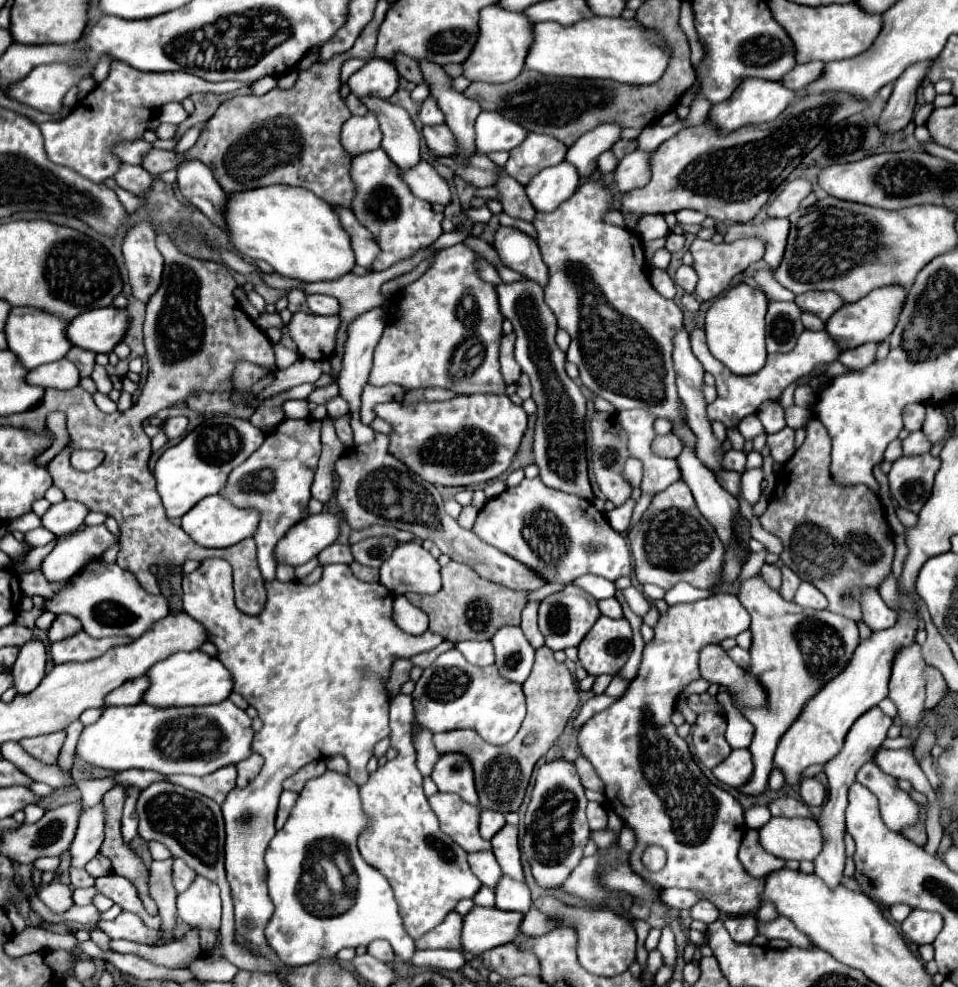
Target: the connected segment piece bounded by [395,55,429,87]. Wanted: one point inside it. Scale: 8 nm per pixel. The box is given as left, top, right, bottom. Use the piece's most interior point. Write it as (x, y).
(407, 68)

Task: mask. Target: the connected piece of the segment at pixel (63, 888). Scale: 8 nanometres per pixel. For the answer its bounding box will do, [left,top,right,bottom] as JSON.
[37,883,73,915]

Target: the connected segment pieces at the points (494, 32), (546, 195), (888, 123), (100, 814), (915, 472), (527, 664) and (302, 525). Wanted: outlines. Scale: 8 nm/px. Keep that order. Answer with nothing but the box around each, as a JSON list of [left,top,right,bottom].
[[461,5,533,83],[525,161,579,213],[879,63,929,133],[71,803,105,867],[889,453,941,513],[491,627,535,683],[275,513,341,565]]

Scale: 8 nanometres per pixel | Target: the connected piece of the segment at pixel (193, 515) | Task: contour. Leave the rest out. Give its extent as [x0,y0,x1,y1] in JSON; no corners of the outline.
[181,495,259,547]

